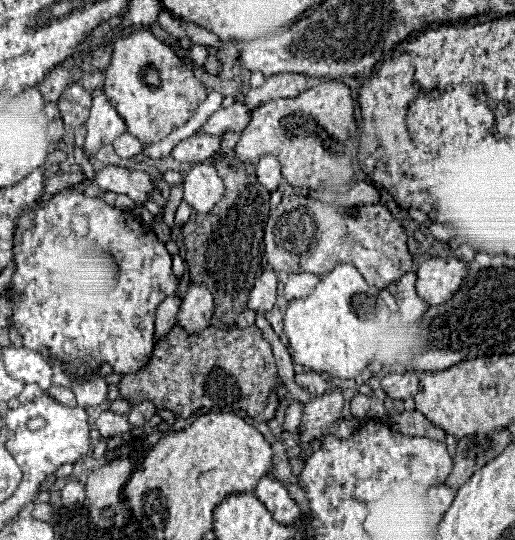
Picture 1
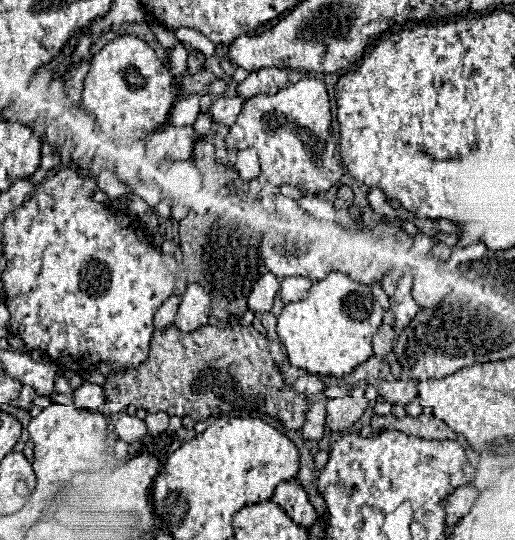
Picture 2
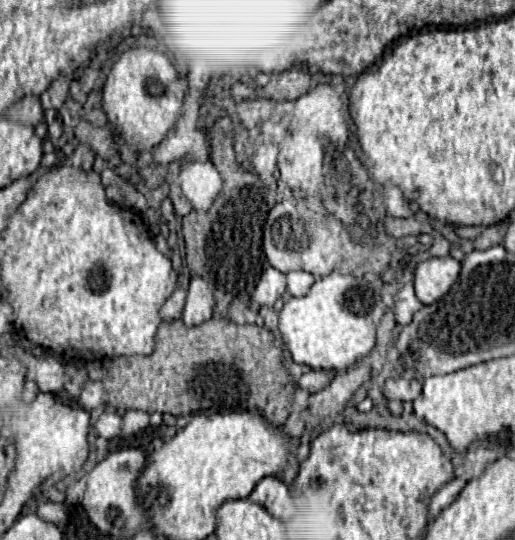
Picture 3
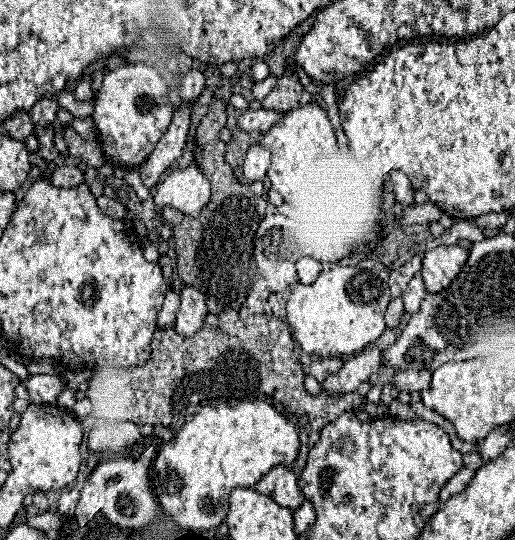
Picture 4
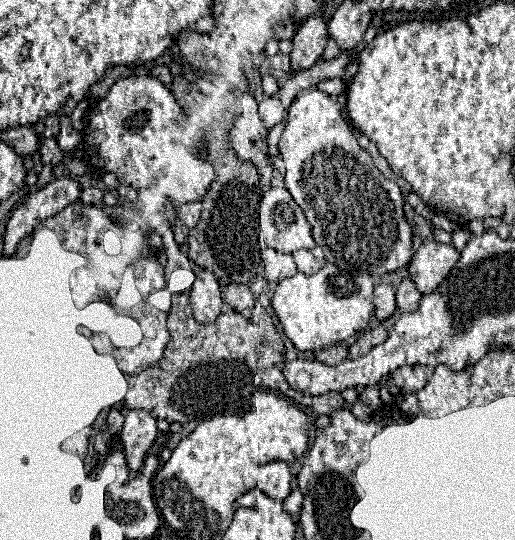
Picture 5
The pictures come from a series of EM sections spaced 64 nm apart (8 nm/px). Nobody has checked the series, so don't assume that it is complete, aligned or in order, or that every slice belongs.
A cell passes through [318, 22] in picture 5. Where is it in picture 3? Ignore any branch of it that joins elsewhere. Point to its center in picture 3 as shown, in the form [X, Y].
[286, 86]

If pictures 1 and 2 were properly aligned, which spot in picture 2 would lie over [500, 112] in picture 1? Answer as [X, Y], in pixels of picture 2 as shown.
[481, 108]

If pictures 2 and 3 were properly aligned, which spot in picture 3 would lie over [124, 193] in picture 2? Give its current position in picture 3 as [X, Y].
[127, 190]

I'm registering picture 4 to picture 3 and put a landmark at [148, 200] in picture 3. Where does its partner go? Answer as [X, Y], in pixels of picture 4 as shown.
[139, 211]

